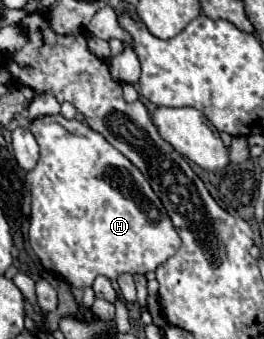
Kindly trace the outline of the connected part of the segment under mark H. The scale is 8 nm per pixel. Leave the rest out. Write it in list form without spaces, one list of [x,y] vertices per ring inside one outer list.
[[[53,115],[33,119],[31,125],[29,125],[29,129],[31,129],[31,133],[35,135],[35,139],[37,139],[39,147],[41,147],[39,163],[35,165],[33,171],[27,173],[27,189],[29,189],[29,193],[31,193],[29,243],[31,243],[33,251],[35,251],[35,255],[39,257],[41,265],[43,265],[47,271],[57,273],[57,275],[65,277],[73,287],[83,289],[83,287],[91,287],[93,281],[95,281],[95,277],[99,277],[99,275],[103,275],[103,277],[107,277],[107,279],[117,279],[121,273],[131,273],[131,275],[135,275],[135,273],[155,271],[161,263],[165,263],[165,261],[179,249],[181,239],[179,239],[175,227],[171,225],[171,219],[169,219],[169,215],[165,213],[165,209],[163,209],[159,197],[153,193],[149,181],[143,177],[143,173],[141,173],[125,155],[121,155],[113,145],[109,145],[109,141],[105,141],[105,137],[101,137],[101,133],[97,133],[97,131],[93,131],[93,129],[81,125],[81,123],[75,123],[75,121],[71,121],[71,131],[69,131],[69,127],[65,127],[63,123],[55,121]]]

